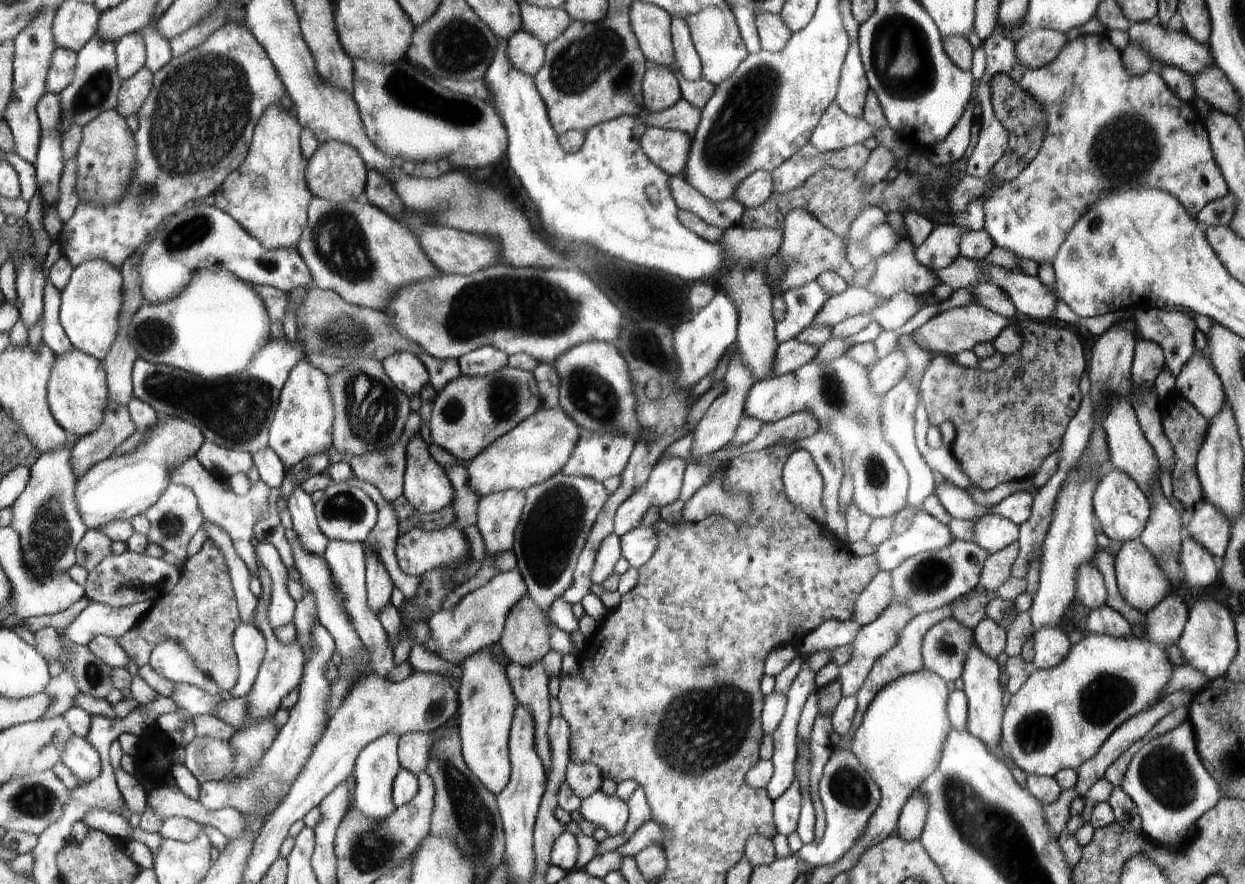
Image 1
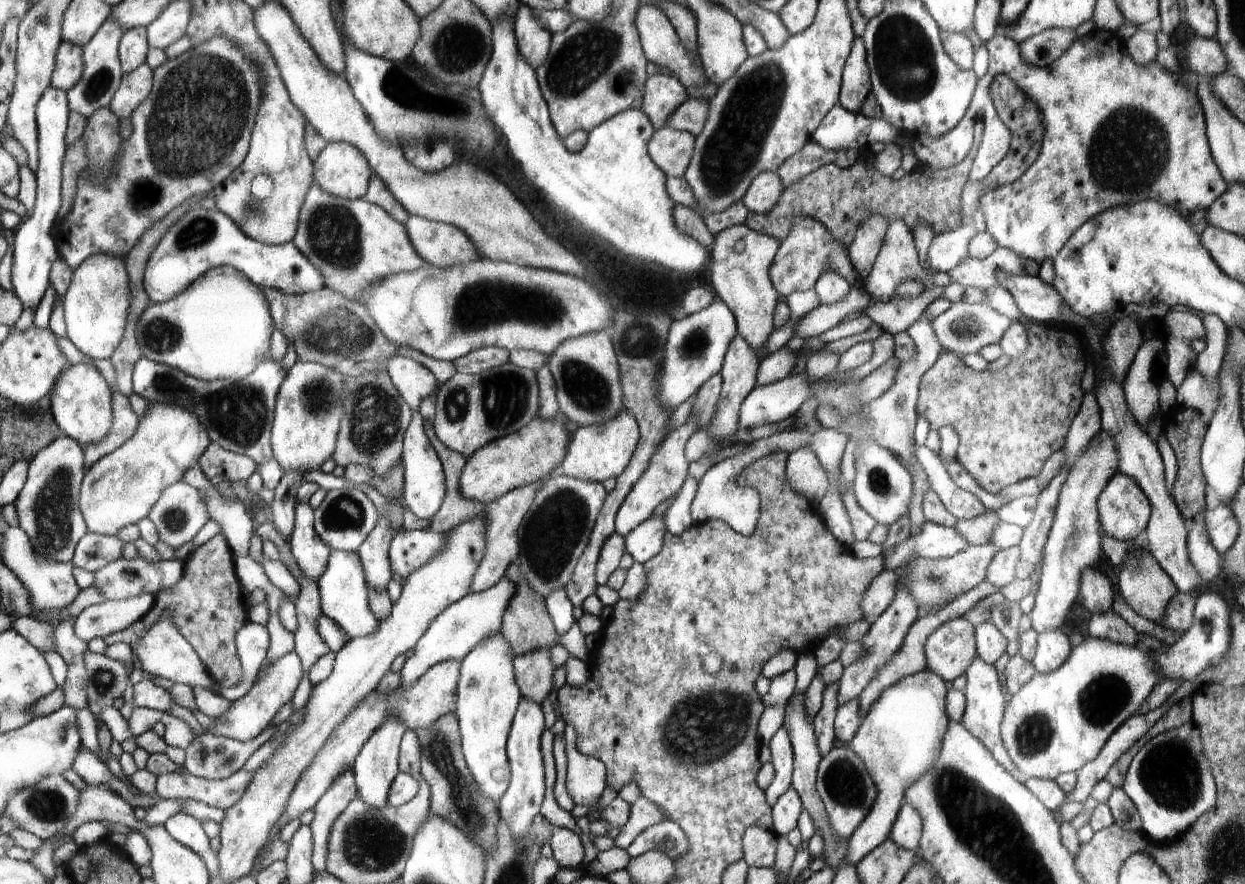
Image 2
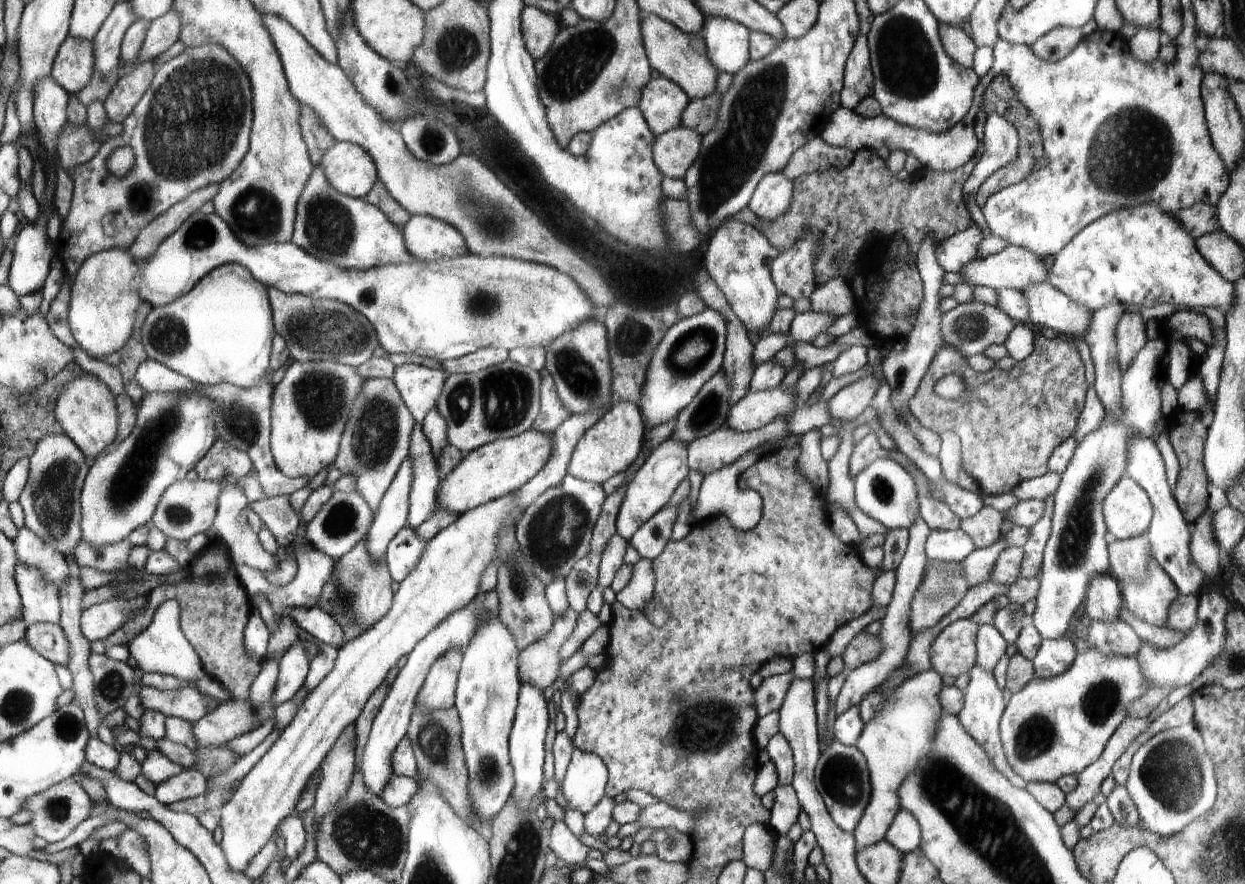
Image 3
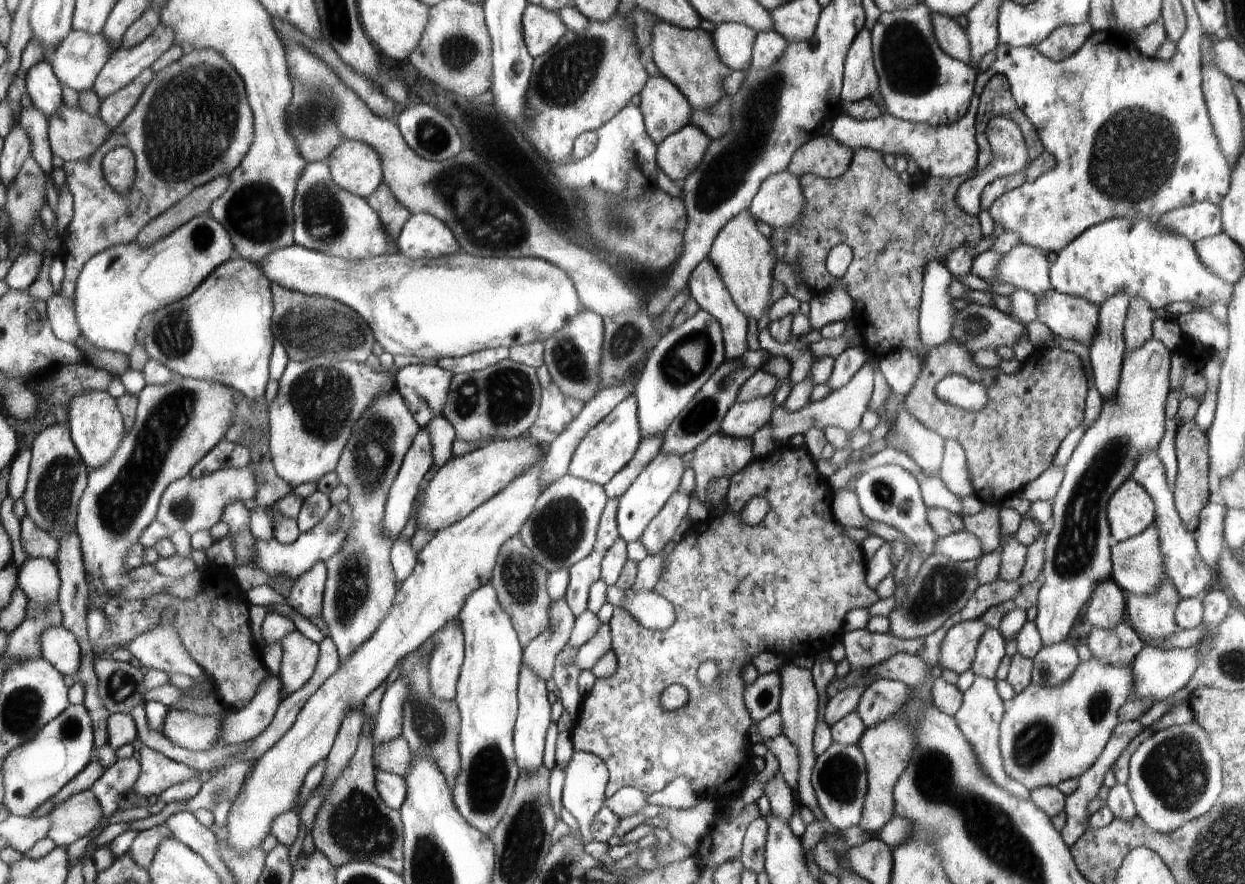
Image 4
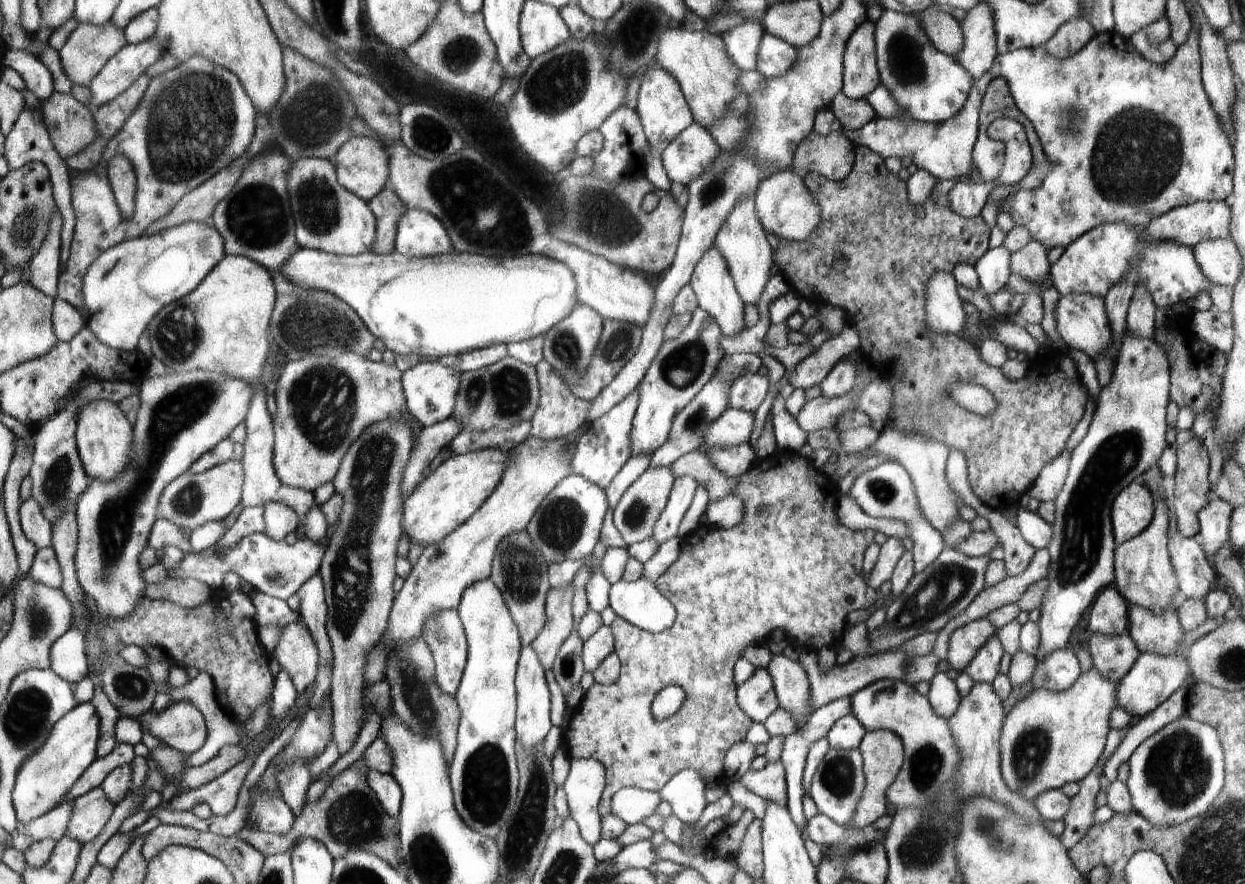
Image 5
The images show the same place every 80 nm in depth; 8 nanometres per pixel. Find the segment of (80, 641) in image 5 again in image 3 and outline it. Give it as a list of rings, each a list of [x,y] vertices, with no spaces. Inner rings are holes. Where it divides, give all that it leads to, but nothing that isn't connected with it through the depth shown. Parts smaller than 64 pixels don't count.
[[[39,623],[28,626],[27,640],[29,644],[56,664],[70,665],[72,644],[61,624]]]

